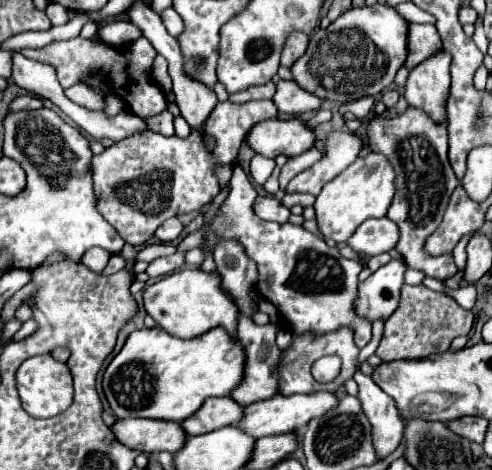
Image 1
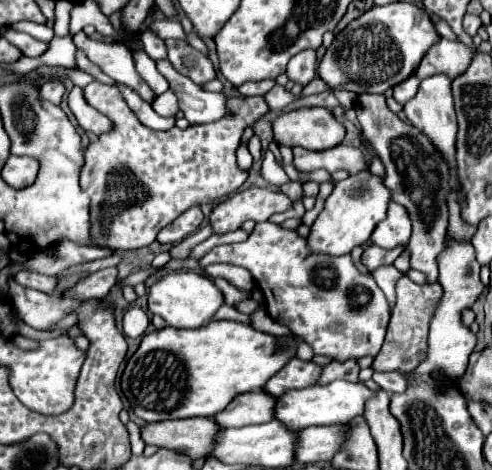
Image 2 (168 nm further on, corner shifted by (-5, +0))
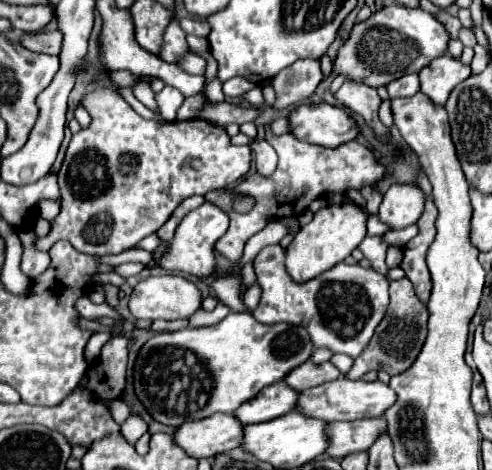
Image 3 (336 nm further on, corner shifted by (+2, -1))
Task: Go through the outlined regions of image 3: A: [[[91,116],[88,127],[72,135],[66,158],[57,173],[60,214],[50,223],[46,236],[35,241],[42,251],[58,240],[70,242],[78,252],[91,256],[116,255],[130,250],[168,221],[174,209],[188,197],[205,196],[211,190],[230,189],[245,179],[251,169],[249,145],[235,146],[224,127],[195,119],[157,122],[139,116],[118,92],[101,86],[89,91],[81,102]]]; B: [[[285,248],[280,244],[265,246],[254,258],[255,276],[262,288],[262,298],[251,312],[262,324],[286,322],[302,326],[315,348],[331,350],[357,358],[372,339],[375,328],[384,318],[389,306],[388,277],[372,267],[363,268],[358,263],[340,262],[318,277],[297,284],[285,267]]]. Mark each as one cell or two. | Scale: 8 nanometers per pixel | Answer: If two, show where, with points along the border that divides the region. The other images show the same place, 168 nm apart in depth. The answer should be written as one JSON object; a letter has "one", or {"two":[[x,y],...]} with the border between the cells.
{"A":"one","B":"one"}

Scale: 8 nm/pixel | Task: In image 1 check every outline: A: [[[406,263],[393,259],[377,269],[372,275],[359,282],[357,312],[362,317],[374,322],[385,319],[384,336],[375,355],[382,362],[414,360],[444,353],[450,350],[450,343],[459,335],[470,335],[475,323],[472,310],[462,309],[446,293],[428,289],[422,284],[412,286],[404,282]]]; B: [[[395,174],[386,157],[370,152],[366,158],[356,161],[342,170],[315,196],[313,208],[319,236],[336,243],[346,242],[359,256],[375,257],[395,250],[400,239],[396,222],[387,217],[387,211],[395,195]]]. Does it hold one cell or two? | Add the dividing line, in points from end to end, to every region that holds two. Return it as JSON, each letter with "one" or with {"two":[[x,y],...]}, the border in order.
{"A":{"two":[[404,282],[399,290],[397,306],[386,320]]},"B":{"two":[[386,216],[383,215],[364,220],[355,229],[348,242]]}}

